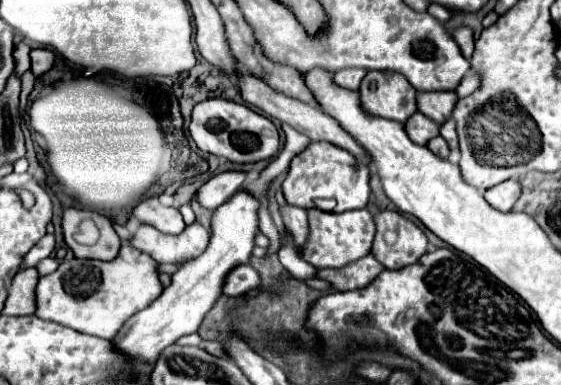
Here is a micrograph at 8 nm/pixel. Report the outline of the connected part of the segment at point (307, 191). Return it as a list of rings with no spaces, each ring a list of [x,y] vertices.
[[[310,142],[304,152],[292,158],[290,170],[282,182],[282,192],[288,204],[298,208],[312,208],[314,198],[334,198],[336,208],[334,212],[358,210],[366,208],[370,200],[370,186],[368,186],[368,164],[356,162],[356,158],[328,142]]]

